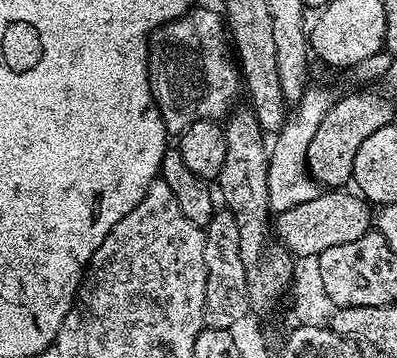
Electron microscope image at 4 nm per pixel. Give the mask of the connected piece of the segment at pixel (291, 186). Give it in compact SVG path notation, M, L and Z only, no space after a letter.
M306 88L299 104L296 106L297 114L292 114L291 119L286 120L285 126L279 129L274 136L269 152L267 169L268 203L274 214L283 213L297 204L306 203L315 199L319 194L319 186L313 180L305 163L307 147L319 131L319 123L323 123L323 115L333 106L334 94L329 94L325 89Z

